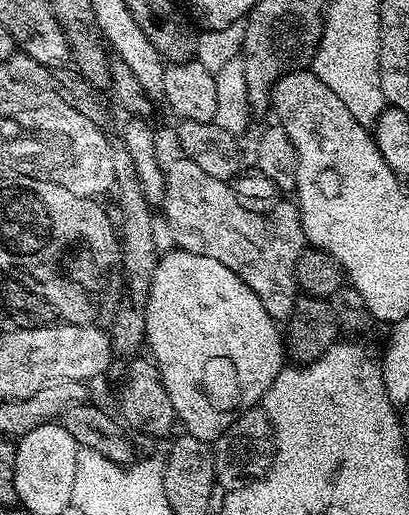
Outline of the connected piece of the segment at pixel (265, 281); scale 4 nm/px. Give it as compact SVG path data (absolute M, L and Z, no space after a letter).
M185 156L176 157L176 161L168 160L163 170L165 195L161 206L161 212L167 216L168 227L175 232L174 244L193 255L206 255L209 259L217 259L217 263L222 263L224 267L229 267L233 275L240 277L259 296L261 307L265 307L265 311L269 311L276 322L286 322L297 300L295 264L307 245L298 204L283 199L267 213L245 211L245 207L237 203L237 195L233 195L228 182L213 179L213 175L205 175L201 165L193 163Z

